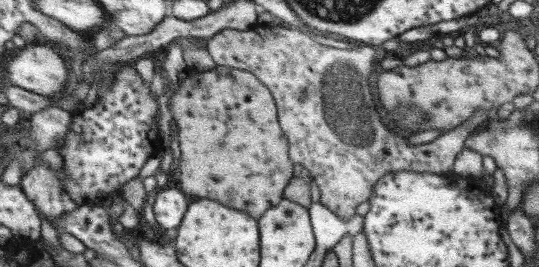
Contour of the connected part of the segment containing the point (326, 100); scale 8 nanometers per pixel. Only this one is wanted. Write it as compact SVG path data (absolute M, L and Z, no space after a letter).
M281 25L276 26L264 26L262 28L254 27L249 28L246 31L233 30L231 28L226 28L222 30L219 34L211 36L206 39L206 45L210 50L210 53L213 55L215 62L219 66L228 66L241 70L248 70L253 74L257 75L257 78L261 79L261 82L265 83L265 86L269 87L269 90L273 93L273 96L276 98L276 103L280 115L280 125L285 131L285 134L288 135L290 142L290 156L293 160L293 163L302 165L307 171L310 172L310 178L312 178L321 193L320 202L324 204L327 208L330 208L338 214L345 221L353 219L354 216L357 216L357 209L359 205L363 204L365 201L369 201L375 187L377 187L377 182L381 181L381 178L384 178L385 175L389 173L397 173L397 171L408 171L411 173L430 173L437 175L449 174L453 168L453 160L455 160L455 155L462 149L464 146L464 140L469 133L478 126L481 122L486 121L485 110L478 110L475 114L470 116L469 120L462 122L461 125L456 126L453 130L446 131L442 135L439 135L430 142L411 145L407 143L407 138L401 138L397 134L391 134L383 124L381 124L381 95L378 93L378 77L382 73L381 68L381 49L376 50L373 48L372 44L369 46L357 46L357 48L351 48L351 50L343 50L343 48L333 48L333 46L323 46L319 44L317 40L313 40L311 36L307 36L303 31L299 29L289 29L282 27Z

